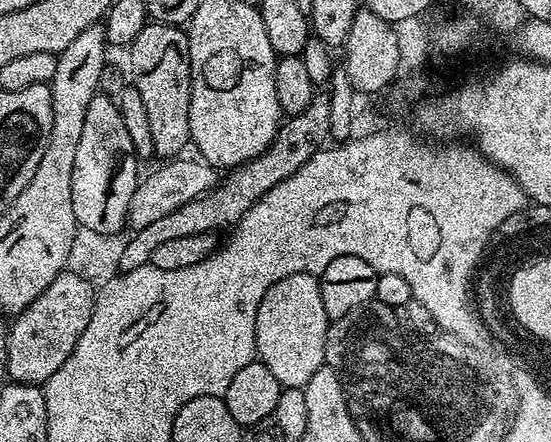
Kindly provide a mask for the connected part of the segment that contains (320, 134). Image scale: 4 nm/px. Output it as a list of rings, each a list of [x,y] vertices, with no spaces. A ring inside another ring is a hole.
[[[316,94],[307,111],[289,117],[277,129],[276,137],[271,144],[255,159],[238,165],[230,170],[211,192],[204,193],[199,199],[193,199],[183,207],[176,208],[168,215],[155,219],[148,227],[134,230],[123,244],[118,270],[122,273],[137,270],[150,264],[155,248],[159,243],[181,239],[184,236],[205,234],[221,230],[221,227],[238,224],[254,203],[273,186],[289,178],[307,163],[311,155],[320,150],[330,138],[331,105],[329,95]],[[226,177],[226,178],[225,178]]]

